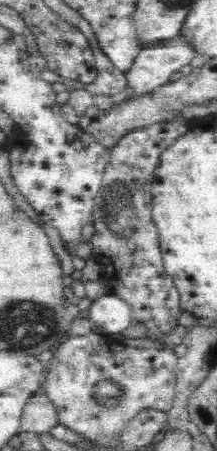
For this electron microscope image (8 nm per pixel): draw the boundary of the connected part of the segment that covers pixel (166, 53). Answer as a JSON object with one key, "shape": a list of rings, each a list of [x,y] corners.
{"shape":[[[179,36],[165,43],[144,45],[124,73],[127,86],[133,89],[129,100],[144,98],[159,86],[165,85],[173,73],[179,72],[196,55],[186,40]]]}

